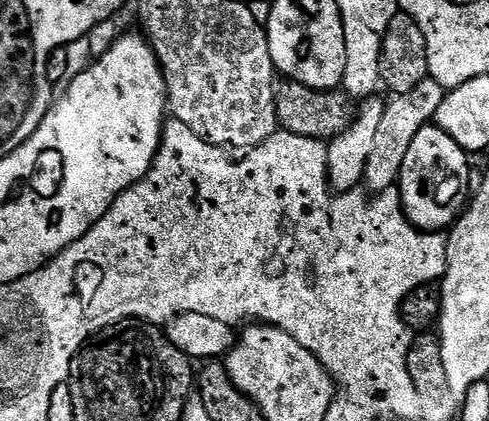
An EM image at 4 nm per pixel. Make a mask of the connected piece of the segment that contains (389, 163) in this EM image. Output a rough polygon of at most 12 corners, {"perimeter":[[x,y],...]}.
{"perimeter":[[428,77],[387,103],[363,183],[398,184],[419,130],[444,87]]}

